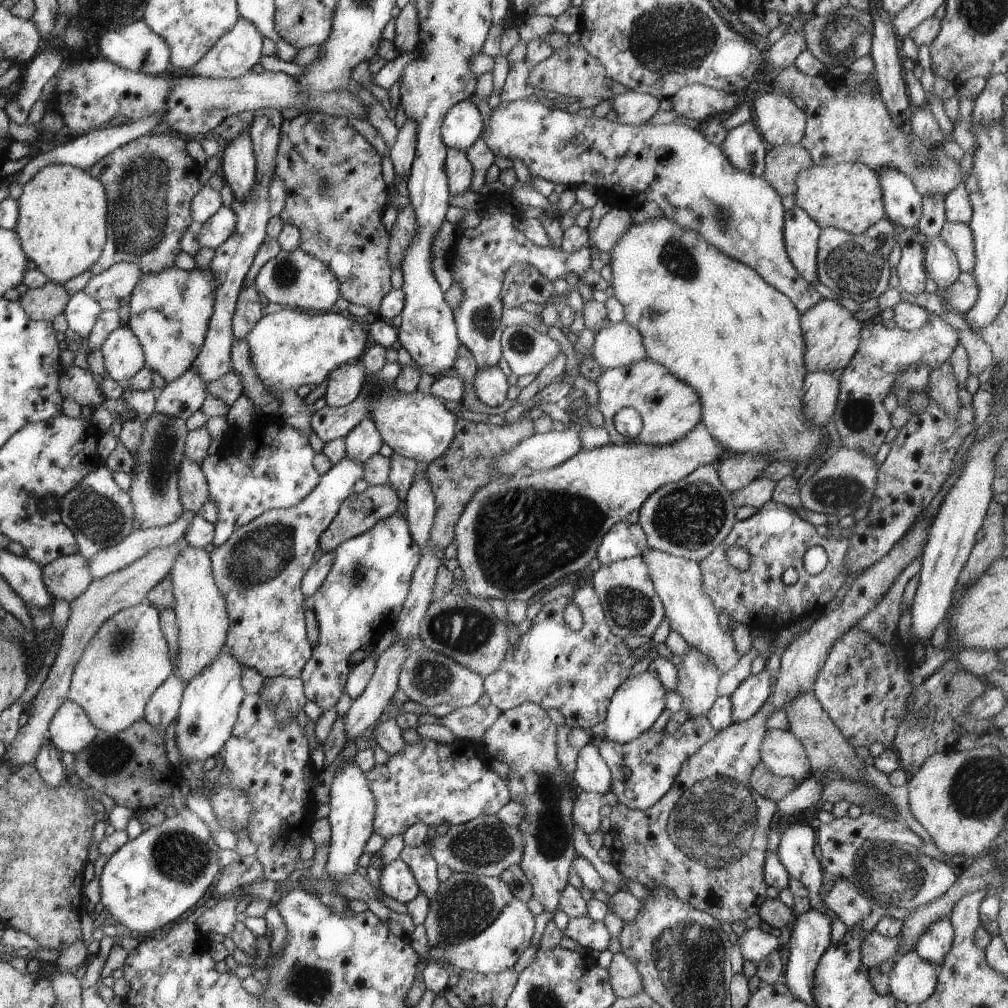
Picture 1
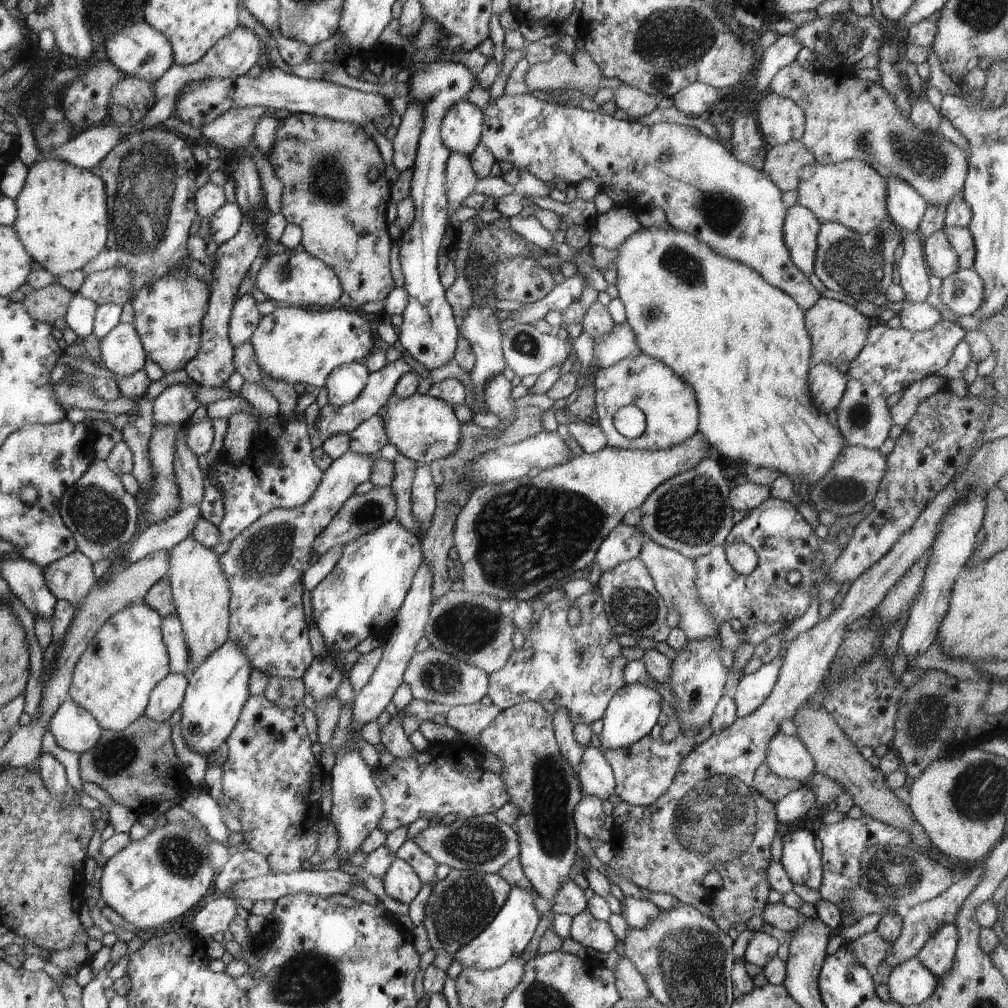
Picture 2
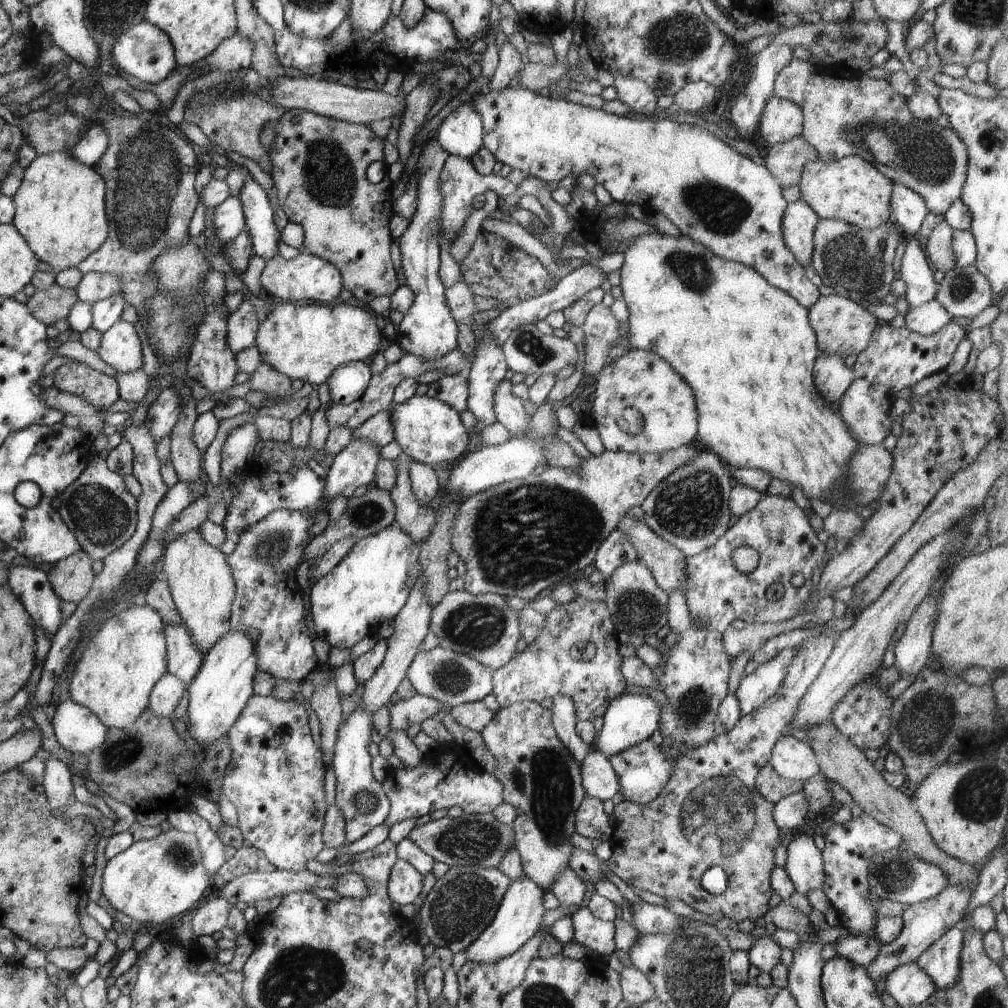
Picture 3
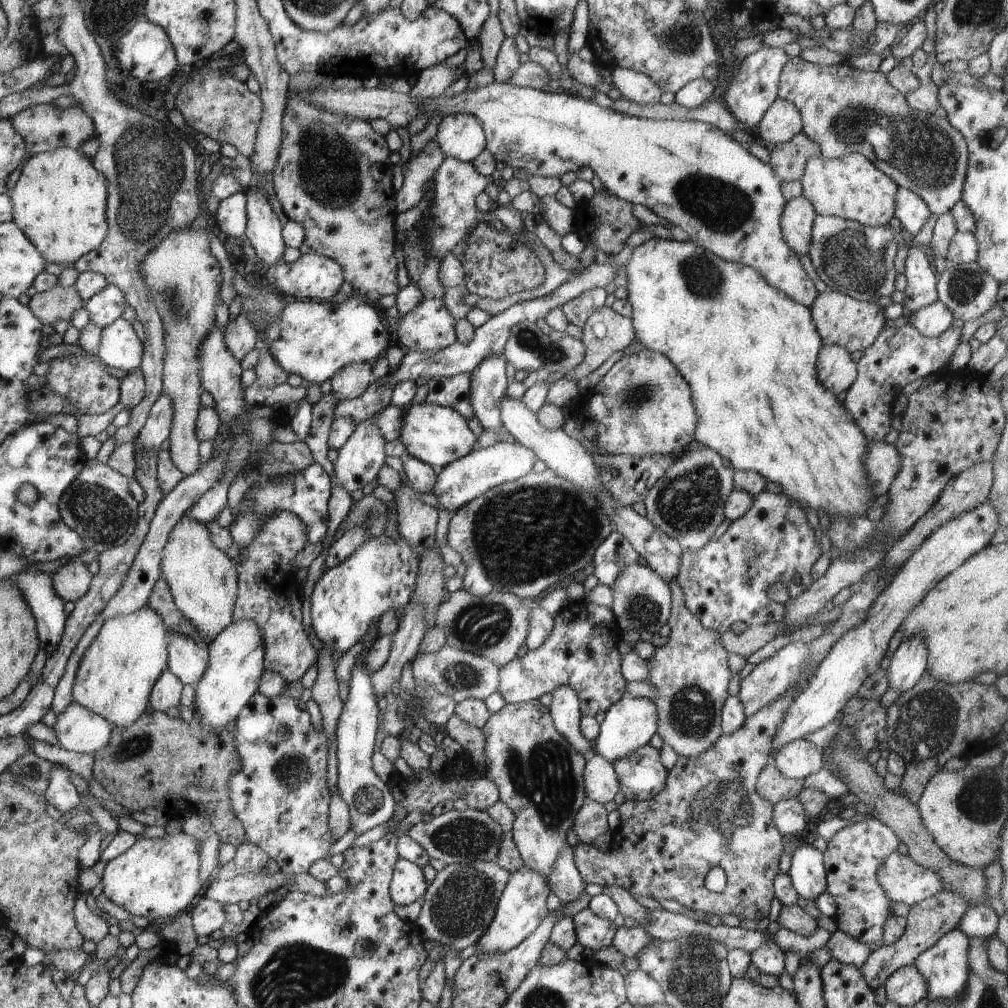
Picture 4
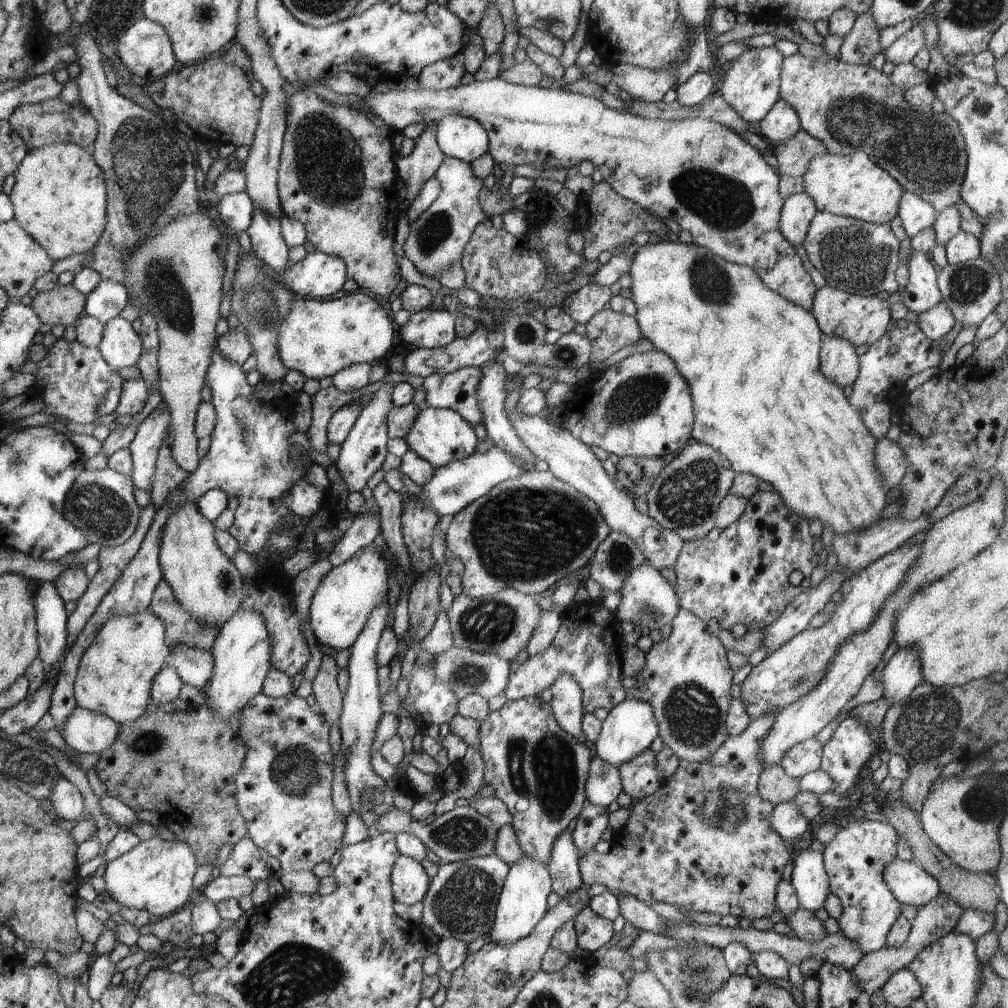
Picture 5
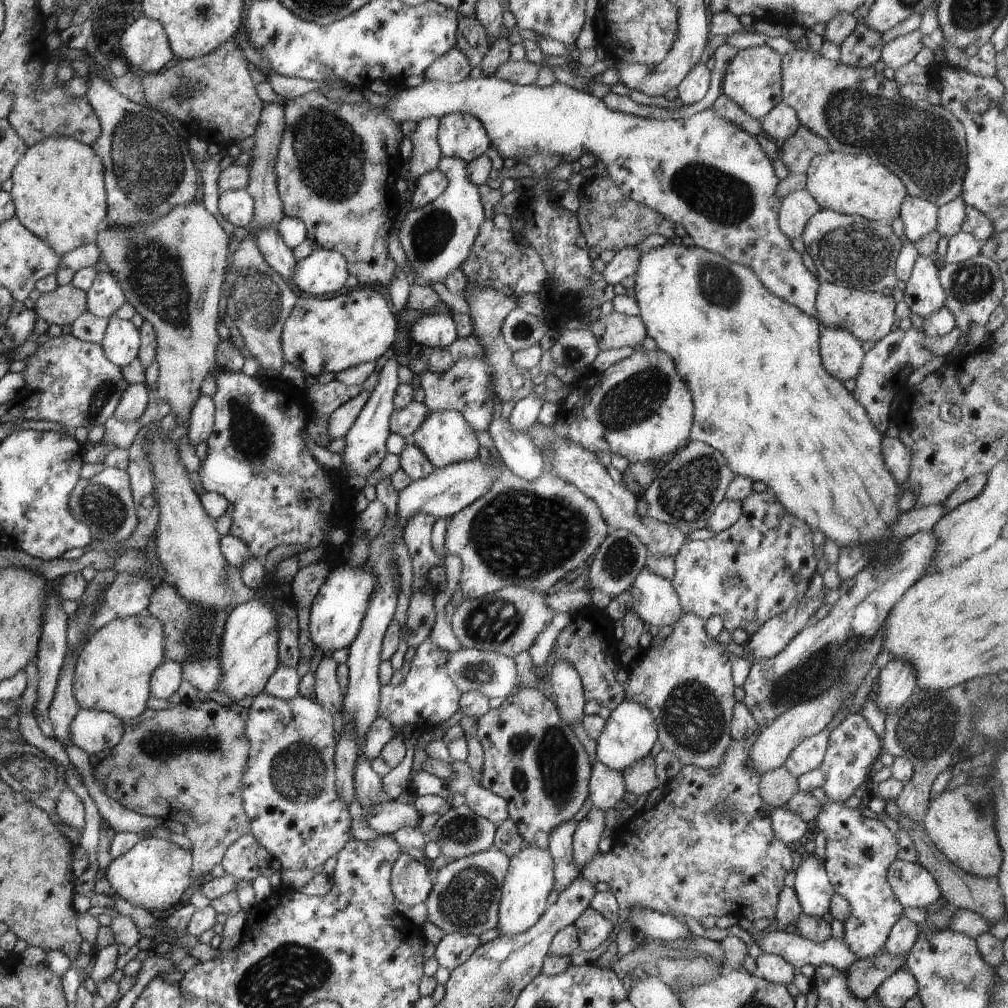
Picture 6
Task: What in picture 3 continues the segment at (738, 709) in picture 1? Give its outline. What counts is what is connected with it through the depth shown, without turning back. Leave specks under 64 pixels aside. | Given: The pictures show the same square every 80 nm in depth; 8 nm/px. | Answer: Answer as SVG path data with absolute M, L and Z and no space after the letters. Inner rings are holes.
M786 647L772 660L760 664L751 675L741 679L735 695L744 715L756 710L780 688L794 653L795 648Z

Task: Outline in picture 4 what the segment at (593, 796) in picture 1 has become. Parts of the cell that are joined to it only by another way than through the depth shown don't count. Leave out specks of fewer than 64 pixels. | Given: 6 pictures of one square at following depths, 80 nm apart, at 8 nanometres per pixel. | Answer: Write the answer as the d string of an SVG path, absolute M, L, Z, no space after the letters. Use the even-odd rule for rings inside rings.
M586 797L584 804L578 809L578 812L575 814L575 820L573 822L573 832L578 835L580 843L587 845L592 845L594 840L606 832L611 832L610 827L607 826L607 815L608 811L603 804L600 804L598 801L593 801L592 799Z

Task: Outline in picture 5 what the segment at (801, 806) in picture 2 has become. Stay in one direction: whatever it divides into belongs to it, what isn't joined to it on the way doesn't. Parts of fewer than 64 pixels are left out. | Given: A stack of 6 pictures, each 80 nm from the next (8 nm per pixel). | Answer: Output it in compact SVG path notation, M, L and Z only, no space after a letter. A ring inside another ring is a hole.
M786 801L773 807L771 814L771 827L784 839L801 838L806 835L810 826L800 807L792 801Z

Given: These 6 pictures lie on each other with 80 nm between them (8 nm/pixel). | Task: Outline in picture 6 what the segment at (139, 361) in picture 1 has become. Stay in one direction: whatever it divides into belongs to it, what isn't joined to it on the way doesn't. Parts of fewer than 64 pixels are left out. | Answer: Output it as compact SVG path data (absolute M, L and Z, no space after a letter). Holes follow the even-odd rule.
M110 317L100 345L110 361L119 367L126 366L139 353L139 330L134 327L132 321Z

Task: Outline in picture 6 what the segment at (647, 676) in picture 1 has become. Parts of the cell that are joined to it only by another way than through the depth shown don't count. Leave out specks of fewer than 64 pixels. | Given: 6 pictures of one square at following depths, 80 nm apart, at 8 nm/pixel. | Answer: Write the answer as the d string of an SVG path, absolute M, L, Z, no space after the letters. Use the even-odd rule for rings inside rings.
M624 700L611 710L610 716L605 720L605 727L595 740L595 758L608 768L622 773L625 768L644 758L656 744L657 738L658 727L652 713L642 703Z

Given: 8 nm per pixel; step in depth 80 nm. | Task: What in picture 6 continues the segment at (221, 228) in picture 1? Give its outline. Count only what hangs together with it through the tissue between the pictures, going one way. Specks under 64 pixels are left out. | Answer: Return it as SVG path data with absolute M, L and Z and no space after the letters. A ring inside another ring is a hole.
M246 189L221 193L218 208L222 218L233 227L242 226L248 229L254 218L254 199Z

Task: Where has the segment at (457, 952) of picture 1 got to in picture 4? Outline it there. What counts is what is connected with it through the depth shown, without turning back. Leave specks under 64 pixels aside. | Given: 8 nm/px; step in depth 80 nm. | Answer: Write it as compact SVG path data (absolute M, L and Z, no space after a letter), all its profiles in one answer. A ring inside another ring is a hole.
M525 865L513 872L497 902L495 915L486 932L477 940L478 953L507 953L530 936L549 915L547 898L551 893L545 877Z

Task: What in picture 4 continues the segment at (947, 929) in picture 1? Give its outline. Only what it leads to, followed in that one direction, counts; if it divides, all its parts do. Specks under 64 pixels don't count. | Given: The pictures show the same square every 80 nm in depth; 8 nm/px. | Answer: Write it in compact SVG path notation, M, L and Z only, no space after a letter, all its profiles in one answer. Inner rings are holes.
M959 928L947 932L936 944L927 948L913 962L918 972L926 979L928 985L927 996L930 999L947 1001L959 999L965 995L966 983L969 979L969 937Z

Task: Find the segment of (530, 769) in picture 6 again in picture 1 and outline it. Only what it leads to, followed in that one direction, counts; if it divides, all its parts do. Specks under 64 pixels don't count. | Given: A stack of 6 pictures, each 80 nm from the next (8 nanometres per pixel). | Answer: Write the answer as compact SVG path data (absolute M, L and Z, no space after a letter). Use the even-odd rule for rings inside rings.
M526 702L516 706L498 716L498 719L486 730L483 739L486 751L495 760L508 764L509 772L505 782L510 792L511 801L520 802L526 808L524 820L520 822L519 830L522 834L523 854L519 867L530 882L533 898L544 906L548 914L558 911L561 893L569 884L570 867L579 855L574 848L574 822L571 813L574 808L572 790L575 787L572 773L562 769L557 756L557 725L552 722L547 712L534 702Z

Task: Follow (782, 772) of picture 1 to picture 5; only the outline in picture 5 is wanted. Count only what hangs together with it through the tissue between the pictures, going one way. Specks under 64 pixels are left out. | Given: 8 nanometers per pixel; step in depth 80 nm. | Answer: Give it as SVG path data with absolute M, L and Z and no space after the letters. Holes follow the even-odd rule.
M815 738L806 739L791 746L780 760L779 765L788 776L799 779L821 768L822 755L823 745Z

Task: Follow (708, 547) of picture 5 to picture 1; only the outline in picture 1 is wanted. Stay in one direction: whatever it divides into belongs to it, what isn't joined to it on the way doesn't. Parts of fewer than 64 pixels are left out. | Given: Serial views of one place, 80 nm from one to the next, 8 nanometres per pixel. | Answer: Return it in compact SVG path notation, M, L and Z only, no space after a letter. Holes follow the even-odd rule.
M772 500L766 502L766 504L762 504L762 506L758 508L758 512L756 512L753 516L750 516L750 518L742 521L737 521L734 524L732 530L730 530L728 536L726 536L726 539L709 556L706 556L704 560L700 560L699 568L702 574L702 590L704 594L706 594L706 596L712 600L712 604L714 604L714 607L718 612L725 611L731 616L732 620L736 621L738 624L746 624L746 626L750 628L754 624L754 620L756 620L758 624L760 624L760 622L762 622L762 624L768 624L768 622L776 622L776 624L780 624L780 628L776 630L778 632L781 629L790 629L790 627L793 627L794 624L798 624L798 622L802 622L802 620L806 620L806 618L810 618L810 616L821 616L823 607L827 606L828 602L831 602L836 597L839 588L842 587L842 585L846 582L846 578L849 576L848 572L846 572L846 566L844 566L844 562L846 562L846 554L848 554L848 548L850 548L850 544L846 538L839 536L838 533L833 536L829 535L822 538L822 536L818 535L816 529L817 528L810 524L810 522L802 520L802 516L800 516L800 514L796 514L796 512L792 508L786 506L786 504L776 503ZM730 546L738 546L738 548L744 548L744 550L748 550L748 552L752 554L752 566L749 572L746 572L745 570L738 570L738 568L734 568L734 566L728 562L728 558L726 558L726 550L728 550ZM812 546L820 546L821 548L824 548L824 551L826 554L828 554L828 565L826 568L824 568L824 571L820 572L820 574L817 576L810 576L810 574L804 570L804 564L802 563L802 558L804 558L806 550L808 550L808 548L812 548ZM790 567L796 569L800 574L800 577L798 578L798 582L796 582L796 584L792 586L786 586L786 584L784 584L782 581L782 576L783 573Z

